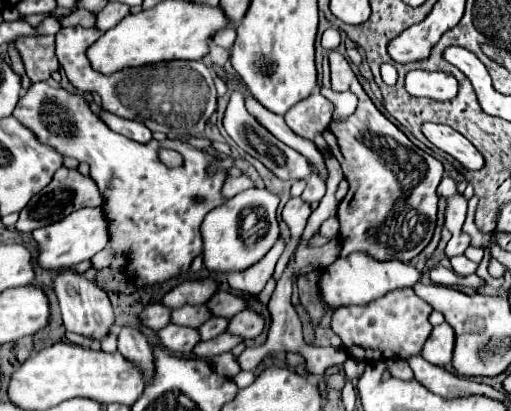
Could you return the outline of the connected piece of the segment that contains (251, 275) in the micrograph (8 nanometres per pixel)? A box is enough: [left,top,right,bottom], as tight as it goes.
[227,239,285,299]

